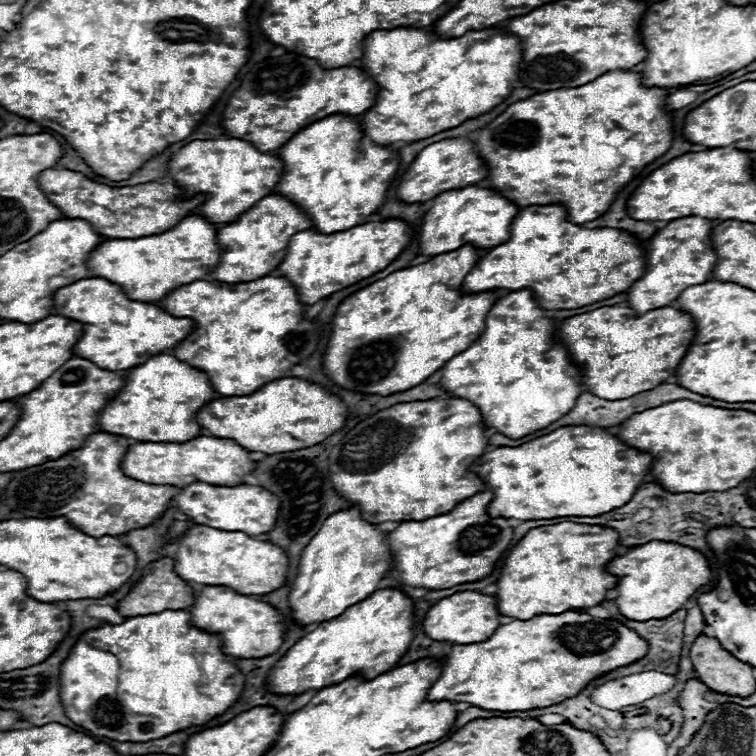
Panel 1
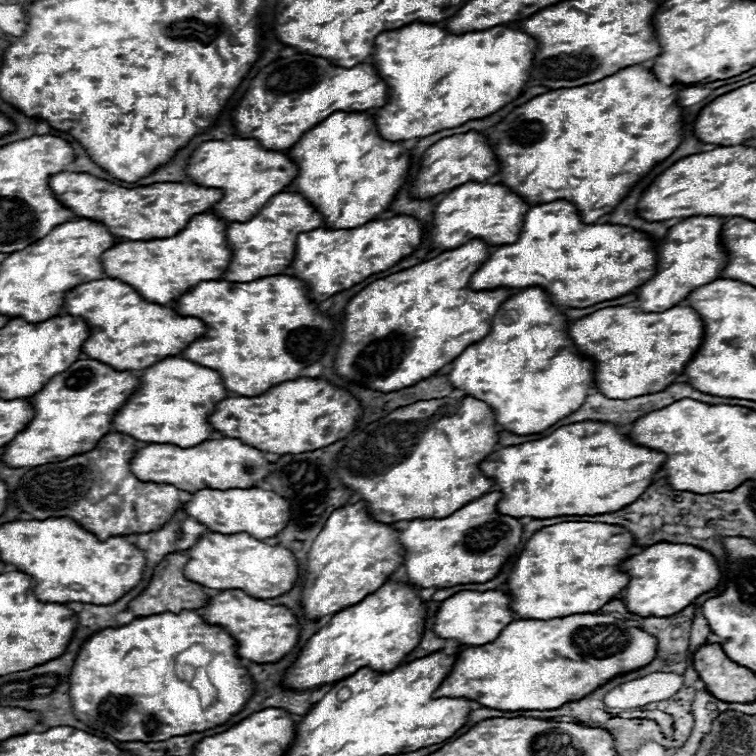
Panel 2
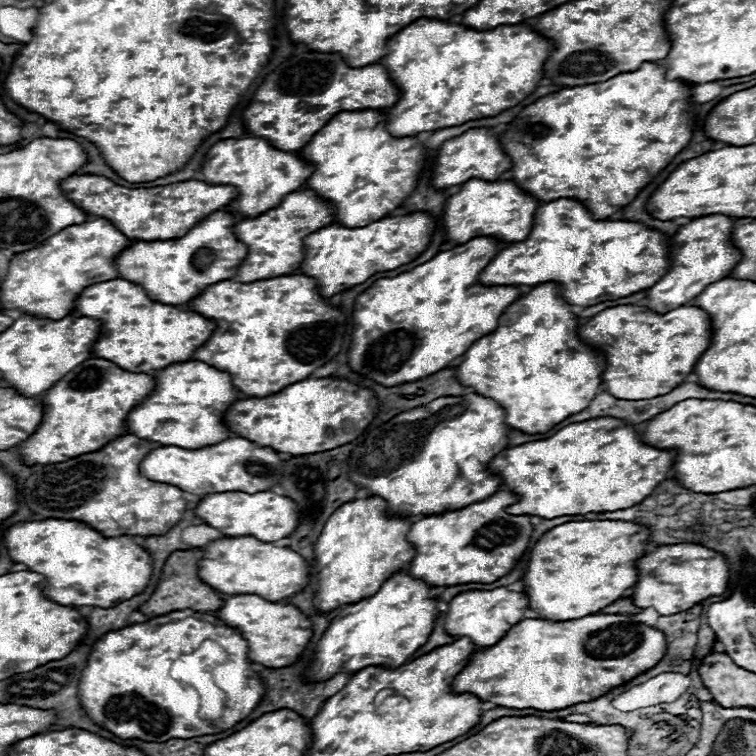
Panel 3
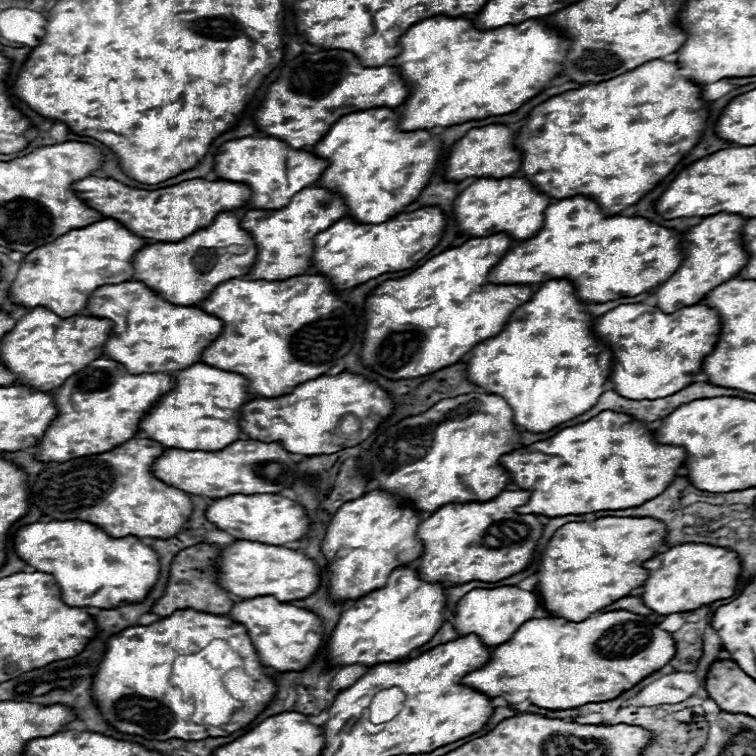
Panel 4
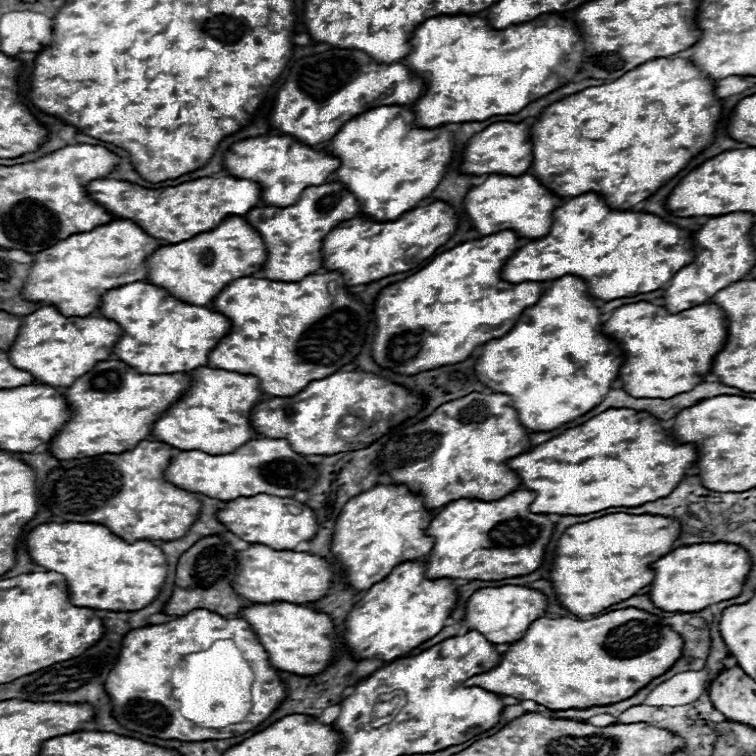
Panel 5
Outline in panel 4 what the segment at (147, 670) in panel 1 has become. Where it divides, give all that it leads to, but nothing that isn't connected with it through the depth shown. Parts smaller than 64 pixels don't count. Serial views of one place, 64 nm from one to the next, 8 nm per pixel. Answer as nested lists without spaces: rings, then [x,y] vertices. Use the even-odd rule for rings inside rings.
[[[180,610],[150,626],[132,626],[122,630],[118,636],[110,638],[108,650],[96,672],[92,692],[96,702],[100,704],[104,718],[120,732],[138,734],[148,740],[204,740],[228,736],[252,724],[256,716],[262,714],[266,706],[272,702],[276,694],[276,684],[266,672],[266,666],[262,666],[260,656],[246,628],[240,622],[200,610]],[[216,638],[228,640],[230,646],[244,658],[244,670],[228,674],[226,682],[226,688],[232,692],[234,698],[244,702],[244,708],[238,714],[234,714],[230,724],[224,724],[220,728],[194,724],[190,720],[192,704],[184,702],[180,690],[170,684],[174,660],[182,654],[198,652],[202,646],[208,646]]]

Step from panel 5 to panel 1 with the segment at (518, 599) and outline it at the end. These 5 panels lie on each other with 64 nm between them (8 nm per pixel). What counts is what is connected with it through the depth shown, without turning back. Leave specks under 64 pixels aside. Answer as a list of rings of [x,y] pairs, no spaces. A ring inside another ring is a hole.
[[[458,592],[448,598],[442,598],[438,604],[434,604],[426,618],[424,618],[424,632],[432,640],[450,640],[454,644],[470,644],[470,642],[484,642],[498,630],[502,624],[502,614],[498,612],[496,598],[492,594],[480,594],[480,592]]]

